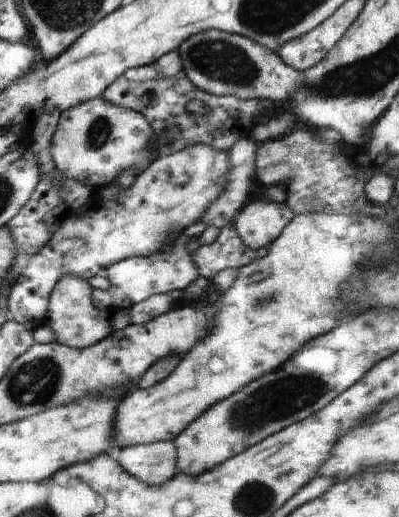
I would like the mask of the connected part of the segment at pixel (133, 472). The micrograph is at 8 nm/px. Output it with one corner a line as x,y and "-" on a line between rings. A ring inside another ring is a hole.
174,441
135,444
113,453
119,466
133,478
145,484
161,486
178,473

